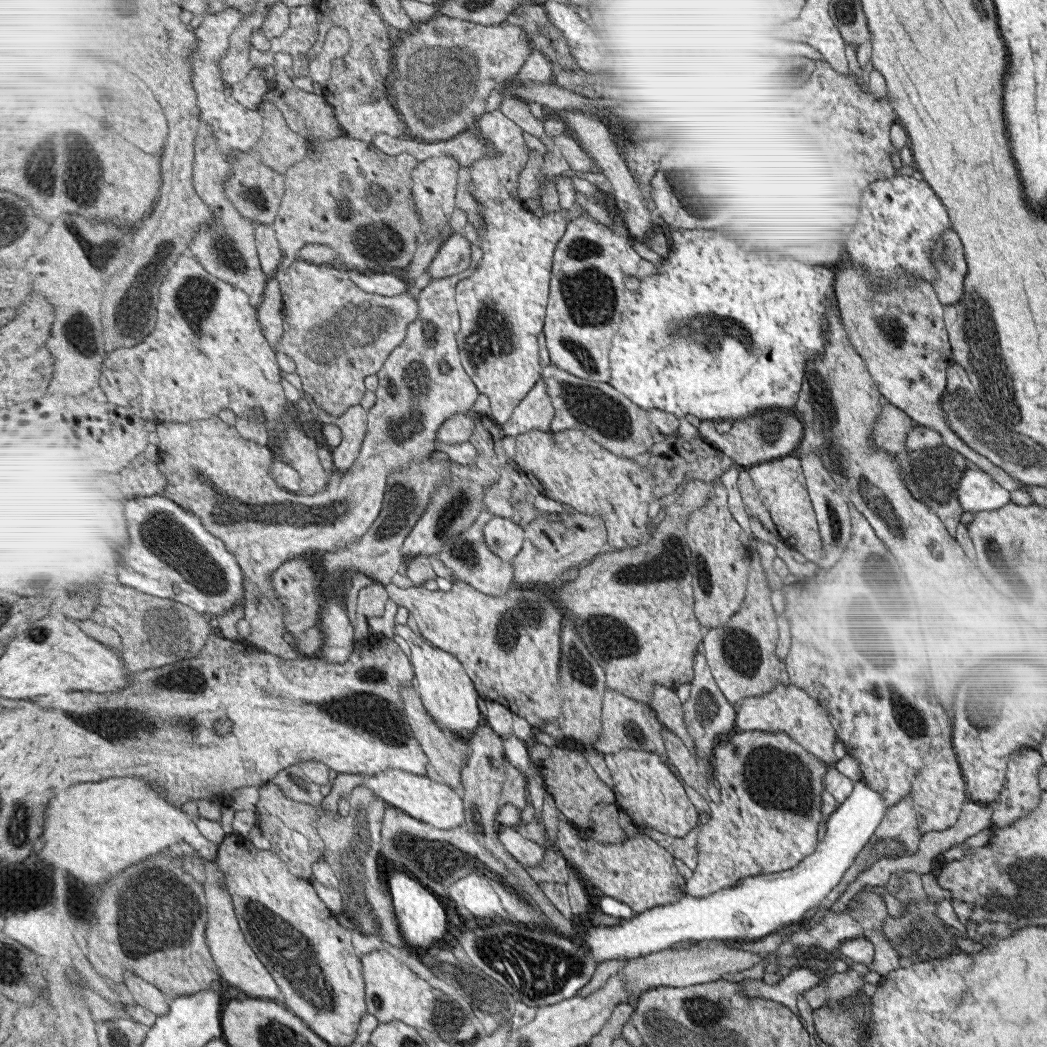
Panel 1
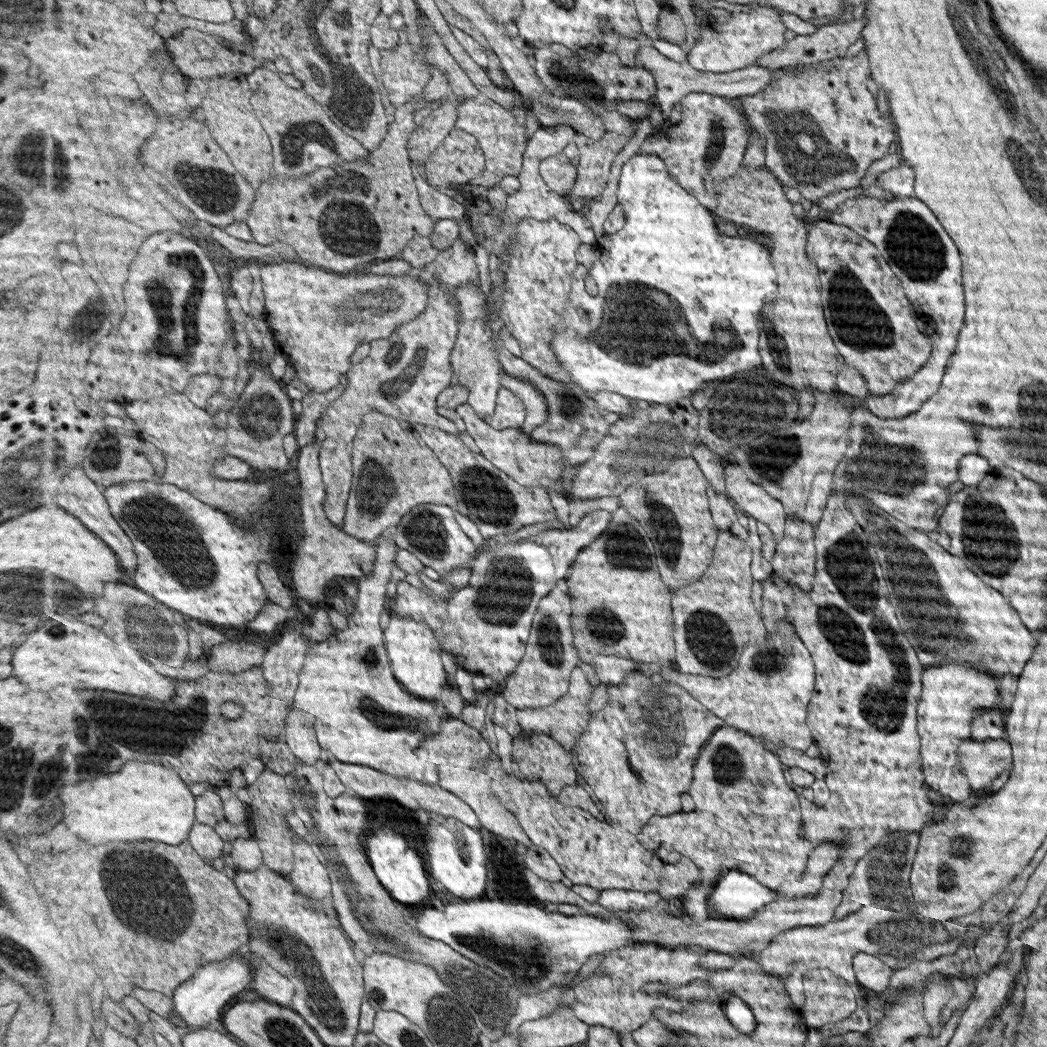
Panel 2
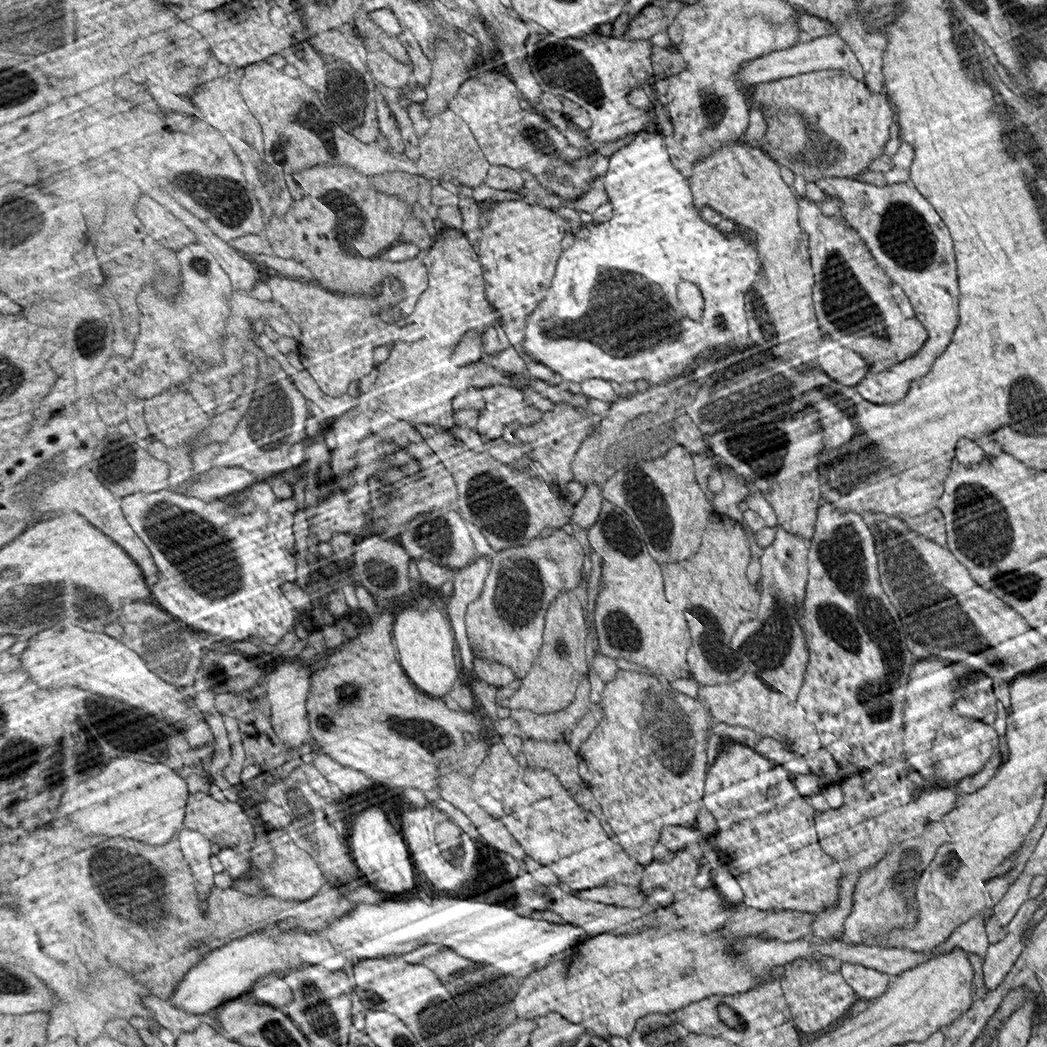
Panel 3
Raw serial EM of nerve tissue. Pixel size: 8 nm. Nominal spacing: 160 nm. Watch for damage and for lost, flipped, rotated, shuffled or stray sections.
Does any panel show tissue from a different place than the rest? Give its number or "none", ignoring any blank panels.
none

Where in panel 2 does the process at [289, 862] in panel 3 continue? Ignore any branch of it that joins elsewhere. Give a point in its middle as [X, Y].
[314, 880]

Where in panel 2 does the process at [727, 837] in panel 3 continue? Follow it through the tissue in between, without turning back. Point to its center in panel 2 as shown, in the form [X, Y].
[747, 818]

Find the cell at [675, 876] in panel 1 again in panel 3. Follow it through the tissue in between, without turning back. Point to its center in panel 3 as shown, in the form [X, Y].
[540, 812]

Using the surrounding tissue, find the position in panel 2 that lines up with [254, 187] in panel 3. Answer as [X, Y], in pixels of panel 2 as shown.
[234, 173]

